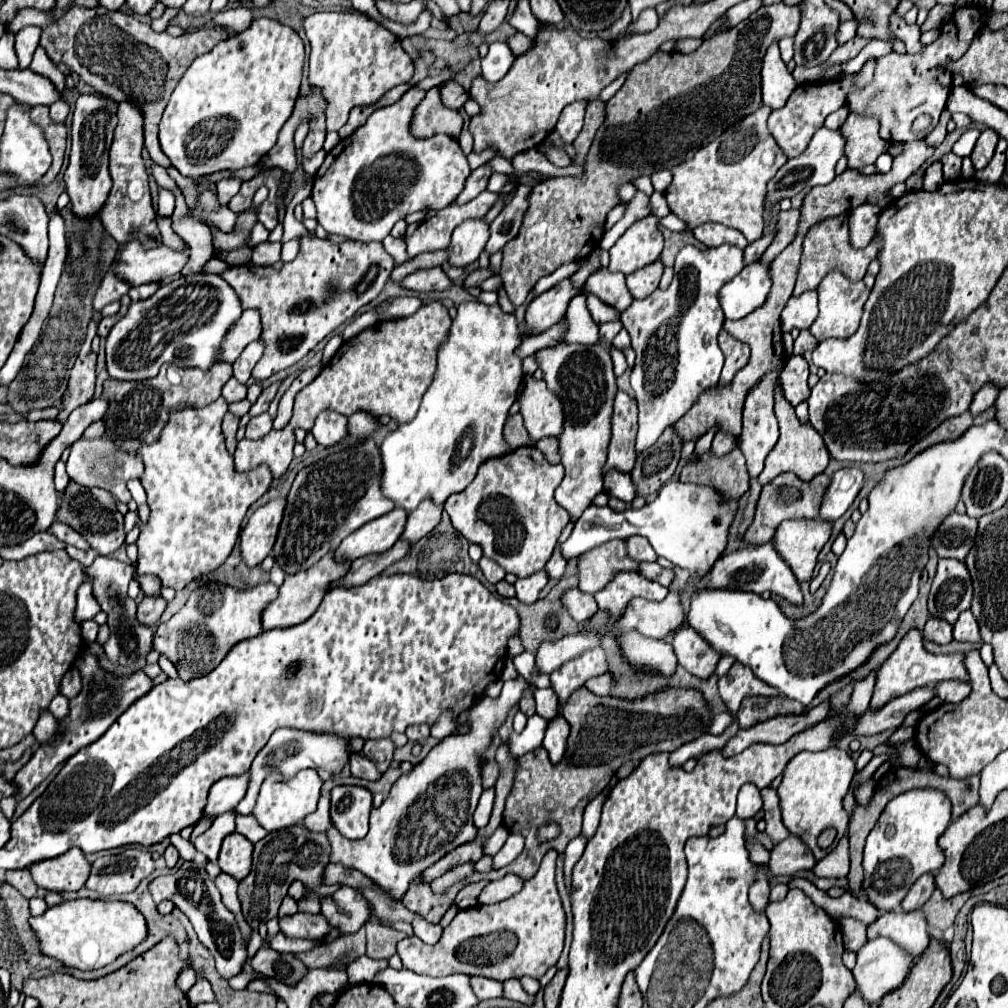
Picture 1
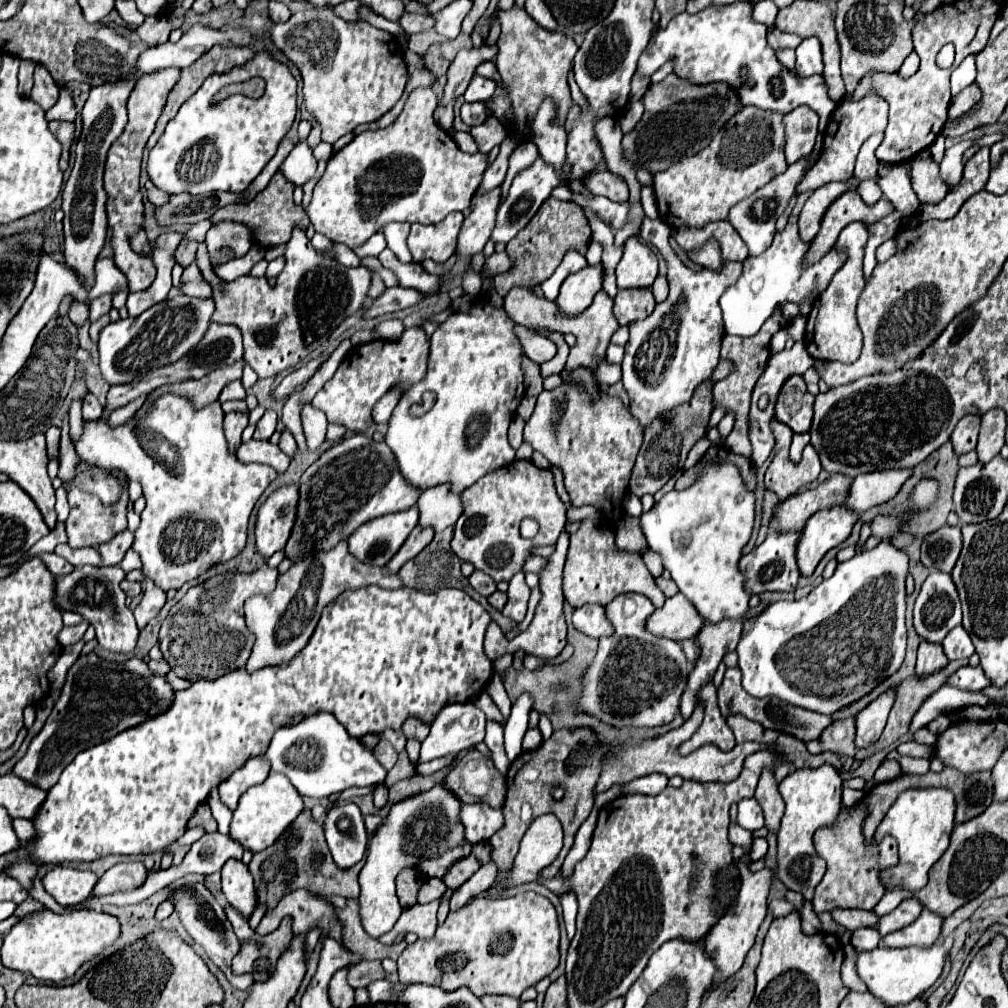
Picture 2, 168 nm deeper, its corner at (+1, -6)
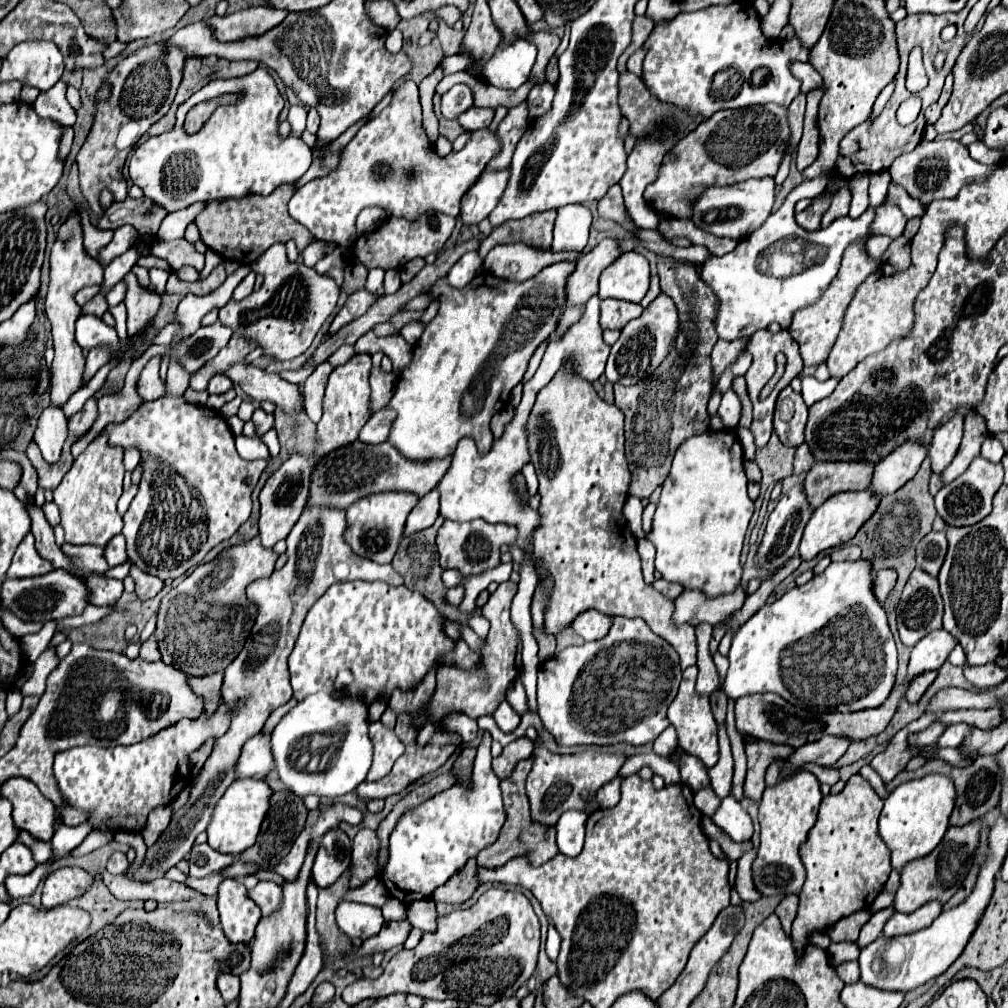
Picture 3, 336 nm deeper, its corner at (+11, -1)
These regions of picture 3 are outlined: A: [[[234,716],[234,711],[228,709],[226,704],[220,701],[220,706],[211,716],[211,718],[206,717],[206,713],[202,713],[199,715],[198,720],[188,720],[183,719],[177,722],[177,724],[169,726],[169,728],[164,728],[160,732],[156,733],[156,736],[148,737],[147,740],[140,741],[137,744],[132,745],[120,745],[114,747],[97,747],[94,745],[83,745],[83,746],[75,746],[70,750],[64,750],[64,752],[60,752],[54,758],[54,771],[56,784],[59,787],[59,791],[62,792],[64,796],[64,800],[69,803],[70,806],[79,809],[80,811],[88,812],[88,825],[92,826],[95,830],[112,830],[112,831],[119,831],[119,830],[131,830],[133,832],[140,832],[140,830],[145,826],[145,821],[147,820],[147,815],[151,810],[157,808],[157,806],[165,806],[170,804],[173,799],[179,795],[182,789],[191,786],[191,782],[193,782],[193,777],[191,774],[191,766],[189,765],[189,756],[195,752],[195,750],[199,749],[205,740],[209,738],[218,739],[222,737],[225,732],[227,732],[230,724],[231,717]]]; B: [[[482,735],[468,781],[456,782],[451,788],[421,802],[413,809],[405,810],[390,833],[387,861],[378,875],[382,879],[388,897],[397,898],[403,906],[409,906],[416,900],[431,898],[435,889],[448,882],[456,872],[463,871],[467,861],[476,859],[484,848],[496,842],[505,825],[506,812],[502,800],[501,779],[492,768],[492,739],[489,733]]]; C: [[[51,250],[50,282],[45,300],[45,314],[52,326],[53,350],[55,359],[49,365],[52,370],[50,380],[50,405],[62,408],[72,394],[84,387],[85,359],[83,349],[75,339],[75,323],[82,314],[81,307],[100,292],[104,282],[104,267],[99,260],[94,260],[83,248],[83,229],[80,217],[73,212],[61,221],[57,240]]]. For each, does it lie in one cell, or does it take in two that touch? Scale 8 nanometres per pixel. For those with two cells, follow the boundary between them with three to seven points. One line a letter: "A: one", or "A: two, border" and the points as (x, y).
A: one
B: one
C: two, border (99, 287), (96, 284), (87, 285), (73, 295), (74, 301), (80, 307)

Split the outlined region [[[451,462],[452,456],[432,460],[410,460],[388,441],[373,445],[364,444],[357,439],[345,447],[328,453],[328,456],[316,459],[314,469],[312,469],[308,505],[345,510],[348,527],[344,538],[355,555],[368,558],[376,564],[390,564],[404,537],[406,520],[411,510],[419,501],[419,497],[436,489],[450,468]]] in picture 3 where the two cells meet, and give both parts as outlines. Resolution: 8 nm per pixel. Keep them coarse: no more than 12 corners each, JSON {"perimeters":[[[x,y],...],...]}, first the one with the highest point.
{"perimeters":[[[357,439],[316,459],[308,505],[345,510],[388,491],[422,497],[452,456],[410,460]],[[388,491],[345,509],[355,555],[390,564],[419,497]]]}

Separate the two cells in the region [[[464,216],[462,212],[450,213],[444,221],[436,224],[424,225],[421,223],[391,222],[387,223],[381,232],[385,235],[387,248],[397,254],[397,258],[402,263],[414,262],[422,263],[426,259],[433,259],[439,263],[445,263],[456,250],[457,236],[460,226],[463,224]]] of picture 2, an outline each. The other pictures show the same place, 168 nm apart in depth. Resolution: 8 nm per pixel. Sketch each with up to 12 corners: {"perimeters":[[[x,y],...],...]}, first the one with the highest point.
{"perimeters":[[[462,212],[436,224],[412,223],[412,262],[445,263],[455,253]],[[387,223],[381,232],[387,248],[402,263],[412,262],[406,245],[411,224]]]}

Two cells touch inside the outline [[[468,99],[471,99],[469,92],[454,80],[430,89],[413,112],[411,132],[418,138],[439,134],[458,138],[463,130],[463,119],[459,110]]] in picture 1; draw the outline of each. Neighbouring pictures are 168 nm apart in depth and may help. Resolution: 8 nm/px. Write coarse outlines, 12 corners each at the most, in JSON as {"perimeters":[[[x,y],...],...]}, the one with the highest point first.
{"perimeters":[[[454,80],[441,83],[441,100],[460,110],[469,92]],[[441,88],[426,92],[411,132],[427,138],[463,130],[459,110],[445,107]]]}

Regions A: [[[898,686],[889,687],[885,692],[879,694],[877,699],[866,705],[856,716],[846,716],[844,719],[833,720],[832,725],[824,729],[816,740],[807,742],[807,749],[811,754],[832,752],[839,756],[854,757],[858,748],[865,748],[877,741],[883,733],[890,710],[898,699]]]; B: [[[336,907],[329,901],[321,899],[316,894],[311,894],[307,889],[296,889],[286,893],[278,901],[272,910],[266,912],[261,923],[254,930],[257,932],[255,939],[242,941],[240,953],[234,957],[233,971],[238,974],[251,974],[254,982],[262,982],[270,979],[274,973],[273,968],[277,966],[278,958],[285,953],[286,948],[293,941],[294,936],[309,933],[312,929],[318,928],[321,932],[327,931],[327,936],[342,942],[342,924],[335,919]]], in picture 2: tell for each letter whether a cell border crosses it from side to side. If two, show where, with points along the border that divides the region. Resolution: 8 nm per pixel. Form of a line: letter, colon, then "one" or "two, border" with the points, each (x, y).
A: two, border (856, 716), (853, 742), (858, 747)
B: two, border (297, 934), (292, 929), (292, 921), (285, 917), (271, 932), (257, 936)

